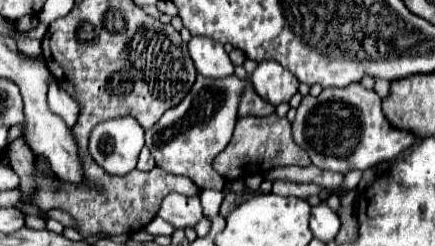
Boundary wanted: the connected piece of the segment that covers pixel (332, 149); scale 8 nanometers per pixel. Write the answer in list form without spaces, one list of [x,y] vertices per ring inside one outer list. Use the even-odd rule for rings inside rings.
[[[360,83],[346,89],[328,87],[320,97],[306,95],[292,121],[292,137],[296,145],[306,149],[312,165],[336,173],[348,173],[352,169],[366,171],[382,161],[398,157],[398,153],[406,151],[416,141],[412,133],[400,131],[388,123],[376,91],[364,89]]]

